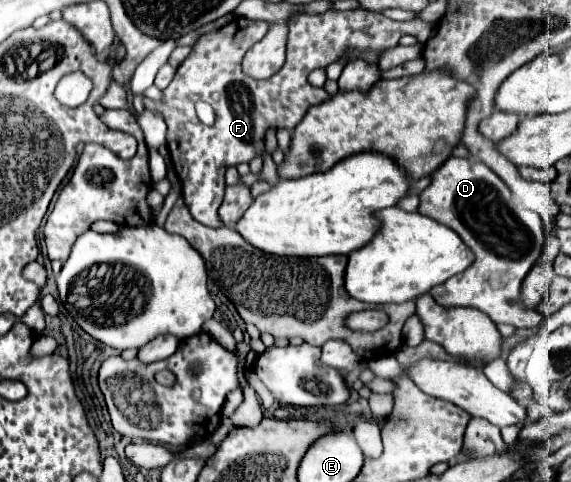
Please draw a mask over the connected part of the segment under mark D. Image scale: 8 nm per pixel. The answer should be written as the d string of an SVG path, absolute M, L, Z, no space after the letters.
M450 157L440 169L432 173L432 183L420 191L420 209L418 213L424 213L450 229L454 229L462 241L474 251L476 261L472 267L468 267L464 273L454 275L440 287L432 287L432 297L444 305L444 307L474 307L486 313L494 323L510 323L516 329L518 327L540 327L540 323L546 319L546 315L540 315L540 311L526 311L520 305L520 285L526 277L526 273L532 269L532 265L538 261L538 257L544 251L546 243L546 229L544 221L540 219L538 213L520 207L508 185L494 173L490 171L482 161L474 163L474 159L460 159L460 157Z

